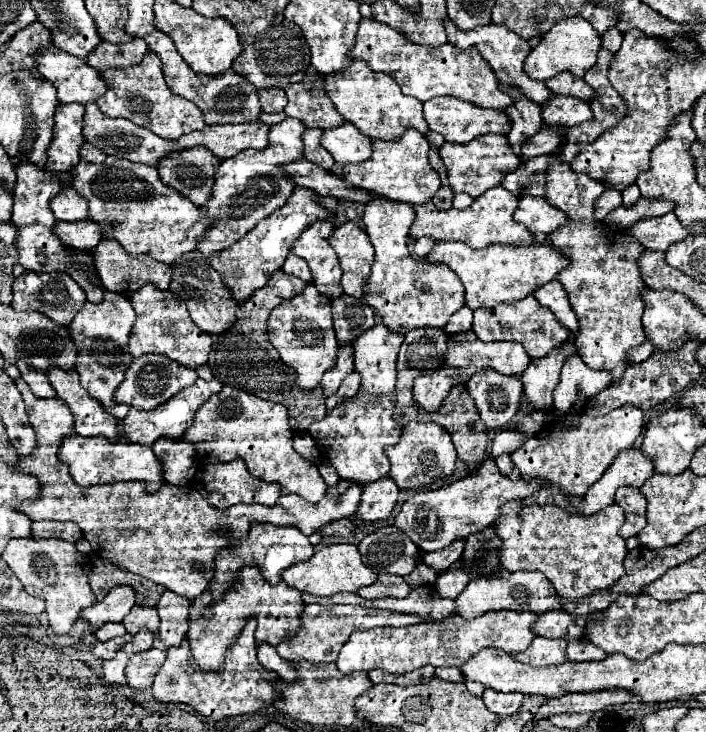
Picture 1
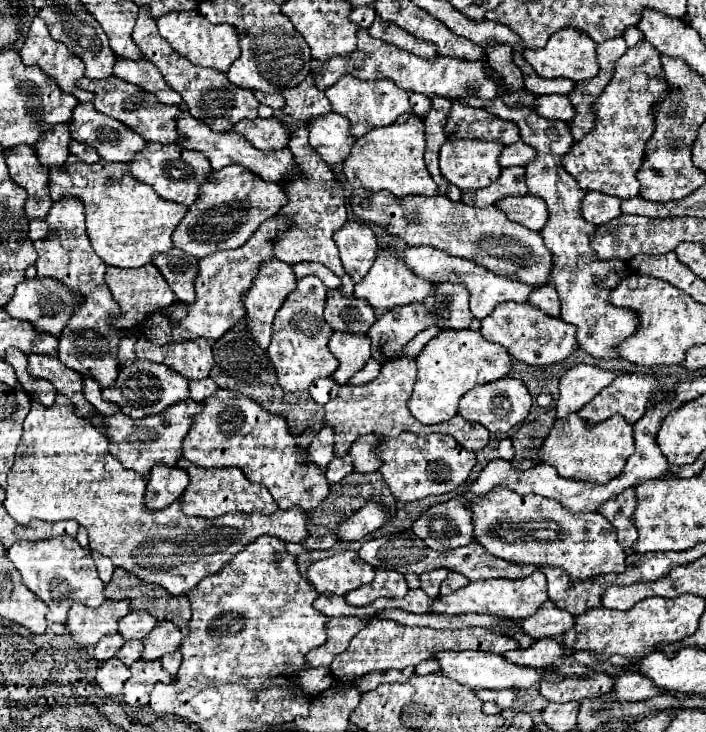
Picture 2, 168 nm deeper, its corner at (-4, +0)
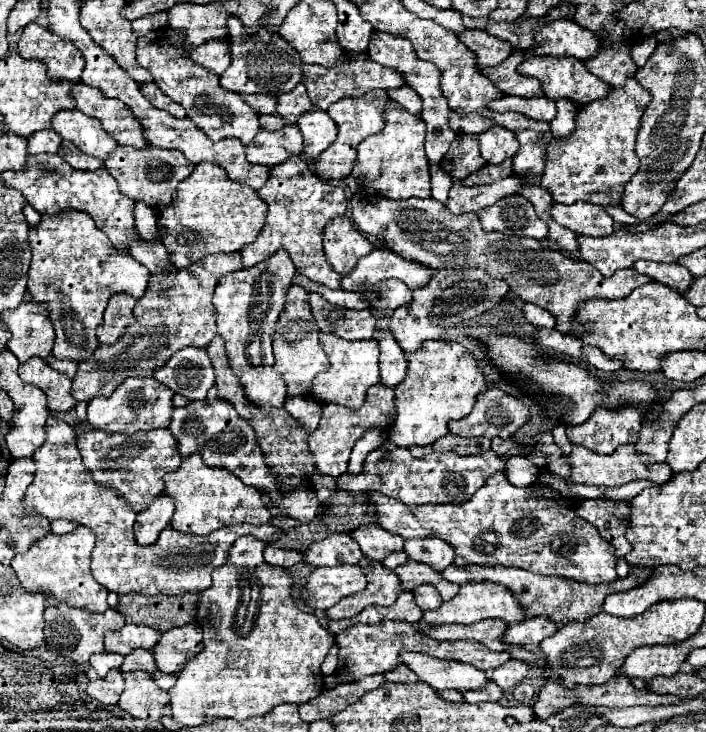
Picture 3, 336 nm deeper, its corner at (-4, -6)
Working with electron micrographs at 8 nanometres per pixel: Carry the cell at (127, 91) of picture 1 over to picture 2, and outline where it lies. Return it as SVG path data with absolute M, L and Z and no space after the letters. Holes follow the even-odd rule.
M110 76L110 78L104 78L104 80L82 78L78 84L80 84L80 88L90 90L90 92L96 94L92 104L96 106L98 112L120 120L128 128L132 128L138 134L142 134L146 140L160 142L160 144L168 144L168 142L178 142L180 140L180 136L176 132L176 112L180 112L180 106L160 104L156 100L156 96L152 96L152 92L144 92L142 88L136 88L136 84L128 84L126 80L120 80L116 76Z

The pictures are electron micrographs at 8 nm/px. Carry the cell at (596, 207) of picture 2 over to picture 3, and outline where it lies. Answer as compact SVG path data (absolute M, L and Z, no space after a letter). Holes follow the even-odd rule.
M574 202L572 206L554 204L550 216L564 228L584 236L608 236L614 232L614 220L606 214L604 206L590 202Z

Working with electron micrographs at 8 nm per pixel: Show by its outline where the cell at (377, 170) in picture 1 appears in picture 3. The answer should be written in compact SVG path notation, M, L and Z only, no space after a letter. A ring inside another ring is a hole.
M388 102L388 108L384 108L384 120L386 126L380 134L366 138L358 146L358 158L352 168L352 174L344 180L350 192L354 194L374 194L390 200L406 200L406 198L428 198L430 196L430 168L428 158L424 154L424 120L420 116L412 116L406 112L398 102Z

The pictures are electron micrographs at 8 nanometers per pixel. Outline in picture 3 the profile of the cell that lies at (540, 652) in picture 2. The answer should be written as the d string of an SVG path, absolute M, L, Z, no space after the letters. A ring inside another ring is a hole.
M508 660L506 664L494 668L490 672L490 678L502 690L508 690L508 688L514 688L516 684L520 684L528 674L530 674L530 666L526 666L524 662L518 662L518 660Z

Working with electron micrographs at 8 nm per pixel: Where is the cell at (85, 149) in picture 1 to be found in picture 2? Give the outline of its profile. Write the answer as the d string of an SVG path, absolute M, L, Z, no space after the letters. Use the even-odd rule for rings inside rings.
M72 140L72 142L70 142L70 152L72 152L72 154L76 154L76 156L78 156L80 160L84 160L86 164L94 164L94 162L98 162L98 160L100 160L98 152L96 152L92 146L82 144L82 142L76 142L76 140Z

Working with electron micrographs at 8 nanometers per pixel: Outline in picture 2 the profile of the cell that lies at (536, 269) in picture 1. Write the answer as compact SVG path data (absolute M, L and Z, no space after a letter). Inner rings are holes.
M406 248L406 250L396 250L396 254L408 264L412 272L418 276L424 276L430 282L452 282L452 284L462 284L470 292L470 310L474 318L482 320L492 314L496 304L502 302L526 302L528 294L534 290L530 284L520 284L520 280L508 280L508 276L496 276L494 272L488 272L488 268L476 264L474 260L464 260L458 256L448 256L448 252L438 252L436 248Z

